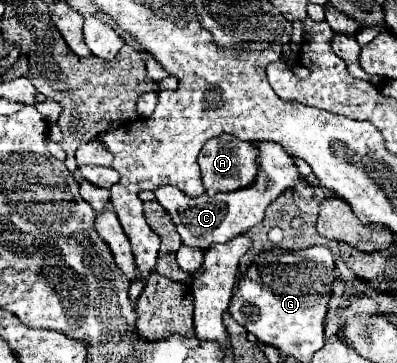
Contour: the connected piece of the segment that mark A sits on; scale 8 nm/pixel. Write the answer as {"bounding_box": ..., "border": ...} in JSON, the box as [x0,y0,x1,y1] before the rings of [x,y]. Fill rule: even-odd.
{"bounding_box":[198,134,256,196],"border":[[[222,134],[208,140],[206,146],[202,146],[198,164],[208,196],[214,196],[216,192],[232,192],[236,188],[248,186],[252,182],[252,176],[256,176],[256,146],[232,134]]]}

